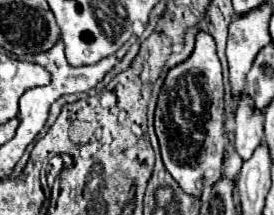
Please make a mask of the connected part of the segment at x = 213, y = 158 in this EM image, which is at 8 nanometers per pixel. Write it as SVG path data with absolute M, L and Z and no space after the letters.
M199 31L193 55L167 73L155 109L155 131L165 169L183 191L197 197L205 187L219 181L223 169L223 149L227 143L223 137L223 91L215 41L209 33Z

